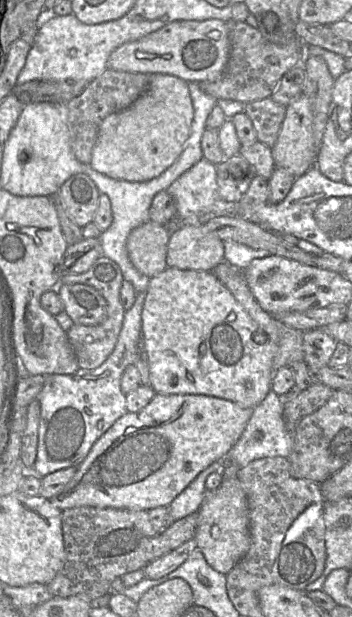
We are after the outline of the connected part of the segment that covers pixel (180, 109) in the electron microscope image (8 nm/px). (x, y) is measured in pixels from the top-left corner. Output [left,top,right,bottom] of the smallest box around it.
[89,74,193,181]

